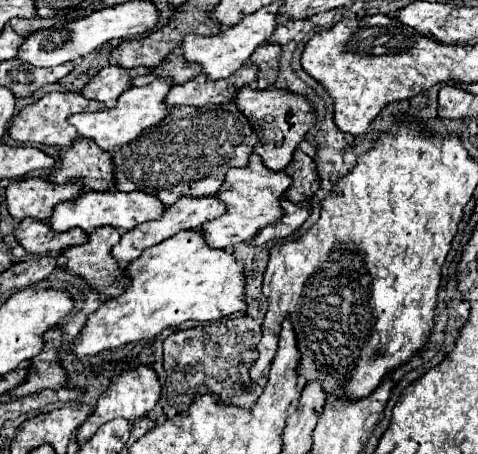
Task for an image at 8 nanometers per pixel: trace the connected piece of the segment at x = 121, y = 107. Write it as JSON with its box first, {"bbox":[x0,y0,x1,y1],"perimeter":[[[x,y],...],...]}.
{"bbox":[68,80,174,150],"perimeter":[[[154,80],[152,84],[140,88],[128,88],[128,92],[124,92],[118,98],[118,104],[114,108],[92,112],[92,114],[76,114],[70,116],[68,122],[78,130],[80,136],[92,138],[102,150],[114,150],[120,144],[126,146],[128,142],[136,140],[136,136],[140,136],[142,130],[156,126],[160,120],[164,120],[164,116],[168,116],[168,112],[172,112],[172,108],[164,104],[166,94],[170,92],[172,86],[174,84],[168,84],[168,80]]]}

